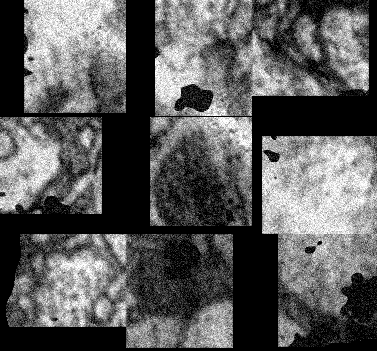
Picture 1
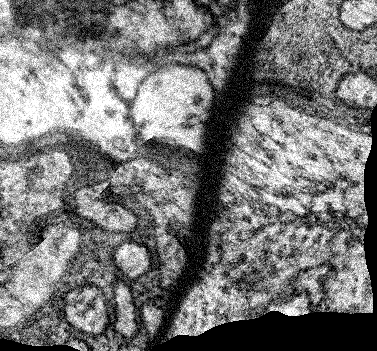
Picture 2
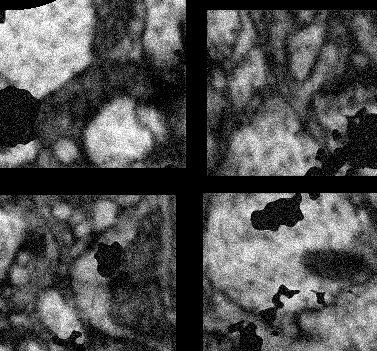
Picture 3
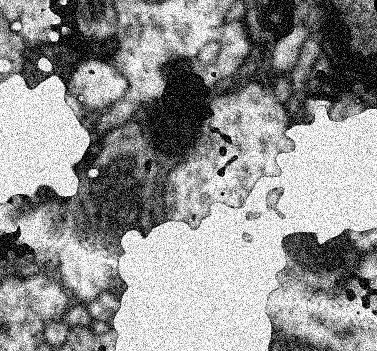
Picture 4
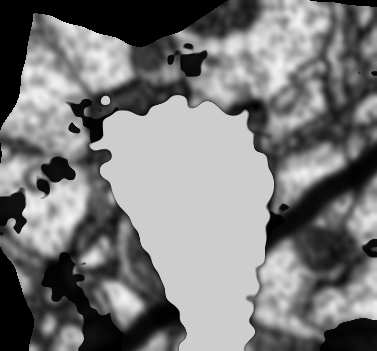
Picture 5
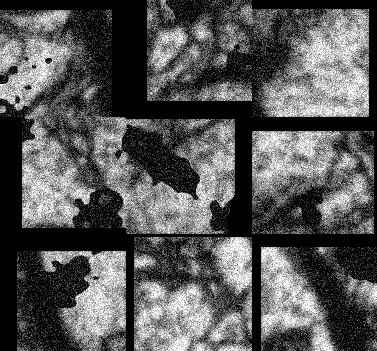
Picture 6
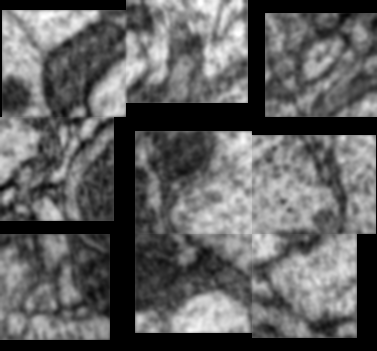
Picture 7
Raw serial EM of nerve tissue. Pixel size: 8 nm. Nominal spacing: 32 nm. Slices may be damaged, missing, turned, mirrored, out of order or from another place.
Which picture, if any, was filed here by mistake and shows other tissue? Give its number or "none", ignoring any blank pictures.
2

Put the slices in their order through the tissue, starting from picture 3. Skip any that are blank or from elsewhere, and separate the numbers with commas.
3, 6, 7, 1, 5, 4

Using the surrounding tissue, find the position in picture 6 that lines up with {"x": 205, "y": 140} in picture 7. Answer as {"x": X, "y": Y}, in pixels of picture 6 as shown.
{"x": 283, "y": 48}

